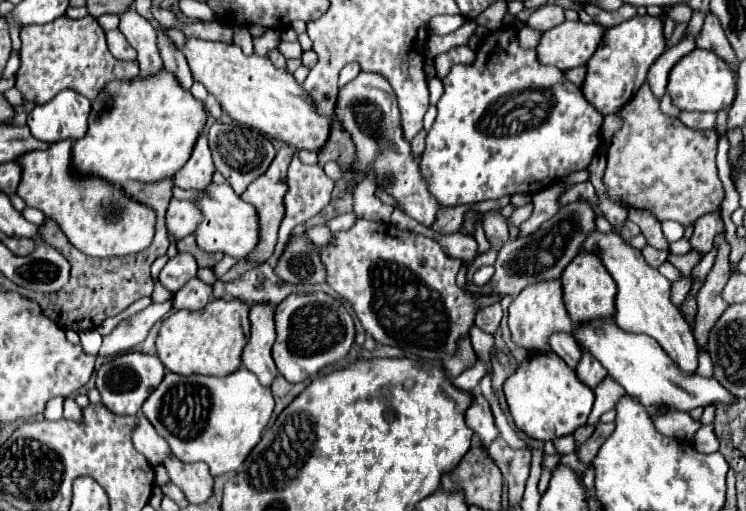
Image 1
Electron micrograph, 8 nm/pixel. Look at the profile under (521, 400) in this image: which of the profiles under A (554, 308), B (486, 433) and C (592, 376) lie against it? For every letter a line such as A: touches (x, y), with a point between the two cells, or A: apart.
A: touches (540, 352)
B: apart
C: touches (581, 381)

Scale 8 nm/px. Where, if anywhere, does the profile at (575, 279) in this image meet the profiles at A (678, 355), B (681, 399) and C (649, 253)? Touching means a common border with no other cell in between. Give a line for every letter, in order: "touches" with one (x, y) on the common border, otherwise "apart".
A: touches (610, 277)
B: touches (594, 320)
C: apart

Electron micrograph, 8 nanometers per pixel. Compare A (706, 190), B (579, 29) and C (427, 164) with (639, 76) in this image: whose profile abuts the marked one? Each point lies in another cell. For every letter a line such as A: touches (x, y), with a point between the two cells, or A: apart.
A: touches (632, 96)
B: touches (597, 47)
C: touches (590, 102)

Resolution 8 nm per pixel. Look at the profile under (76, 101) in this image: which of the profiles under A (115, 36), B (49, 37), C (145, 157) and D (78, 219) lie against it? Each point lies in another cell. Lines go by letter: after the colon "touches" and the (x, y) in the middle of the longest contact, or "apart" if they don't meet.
A: apart
B: touches (65, 89)
C: touches (87, 125)
D: touches (62, 140)

